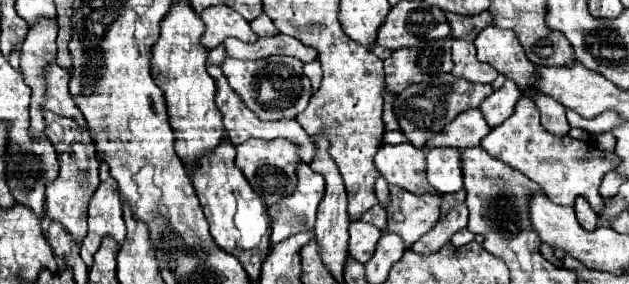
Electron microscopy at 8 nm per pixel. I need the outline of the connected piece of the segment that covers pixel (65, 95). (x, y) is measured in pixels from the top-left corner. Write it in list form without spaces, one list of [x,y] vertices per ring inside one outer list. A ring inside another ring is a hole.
[[[51,62],[51,66],[45,66],[45,74],[43,76],[45,76],[45,84],[47,84],[43,108],[45,110],[51,110],[55,114],[77,118],[77,122],[81,126],[85,126],[83,114],[79,112],[79,108],[75,106],[75,102],[71,100],[71,94],[67,90],[67,84],[69,84],[69,76],[71,74],[67,70],[59,68],[55,62]]]

